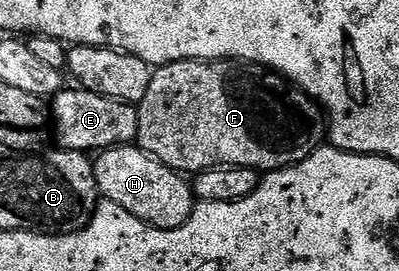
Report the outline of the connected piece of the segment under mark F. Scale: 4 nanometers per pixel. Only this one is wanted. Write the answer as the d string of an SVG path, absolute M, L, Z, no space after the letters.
M182 59L176 63L167 63L164 67L156 67L151 72L149 90L137 105L139 112L139 138L138 146L148 151L155 159L159 159L167 167L180 173L198 173L208 171L210 167L252 167L260 173L279 171L282 167L292 167L305 161L325 143L325 112L314 99L307 96L304 91L294 83L283 78L282 75L259 66L257 63L242 61L212 61L210 59Z

